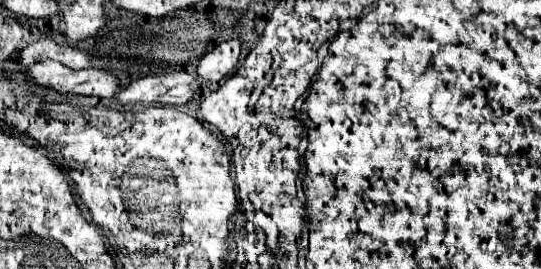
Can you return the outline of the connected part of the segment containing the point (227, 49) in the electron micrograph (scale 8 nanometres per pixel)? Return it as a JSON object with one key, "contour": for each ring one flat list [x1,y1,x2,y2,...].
{"contour":[[239,39,219,43,213,51,209,51,201,57,201,61,197,65,197,75,201,75,201,79,211,81,211,83,225,79,237,67,239,53,241,53,241,41]]}

